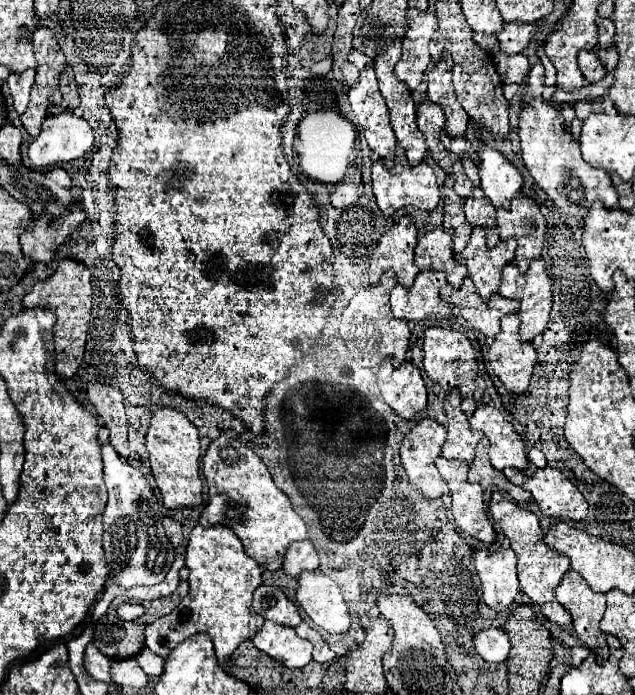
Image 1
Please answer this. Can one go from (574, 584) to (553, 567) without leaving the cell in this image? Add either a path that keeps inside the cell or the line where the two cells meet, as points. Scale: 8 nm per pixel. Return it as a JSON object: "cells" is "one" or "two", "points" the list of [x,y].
{"cells":"two","points":[[570,569],[563,576],[559,586],[557,586],[556,597],[567,609],[567,612],[571,614],[571,626]]}

